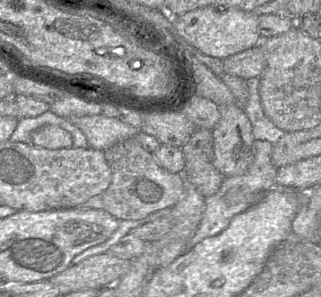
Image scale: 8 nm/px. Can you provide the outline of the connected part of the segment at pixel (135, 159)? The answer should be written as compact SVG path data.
M136 137L115 143L104 151L104 155L111 170L108 188L77 208L104 210L117 220L139 221L161 209L172 208L183 198L184 175L171 173L161 167L153 154L146 151Z

